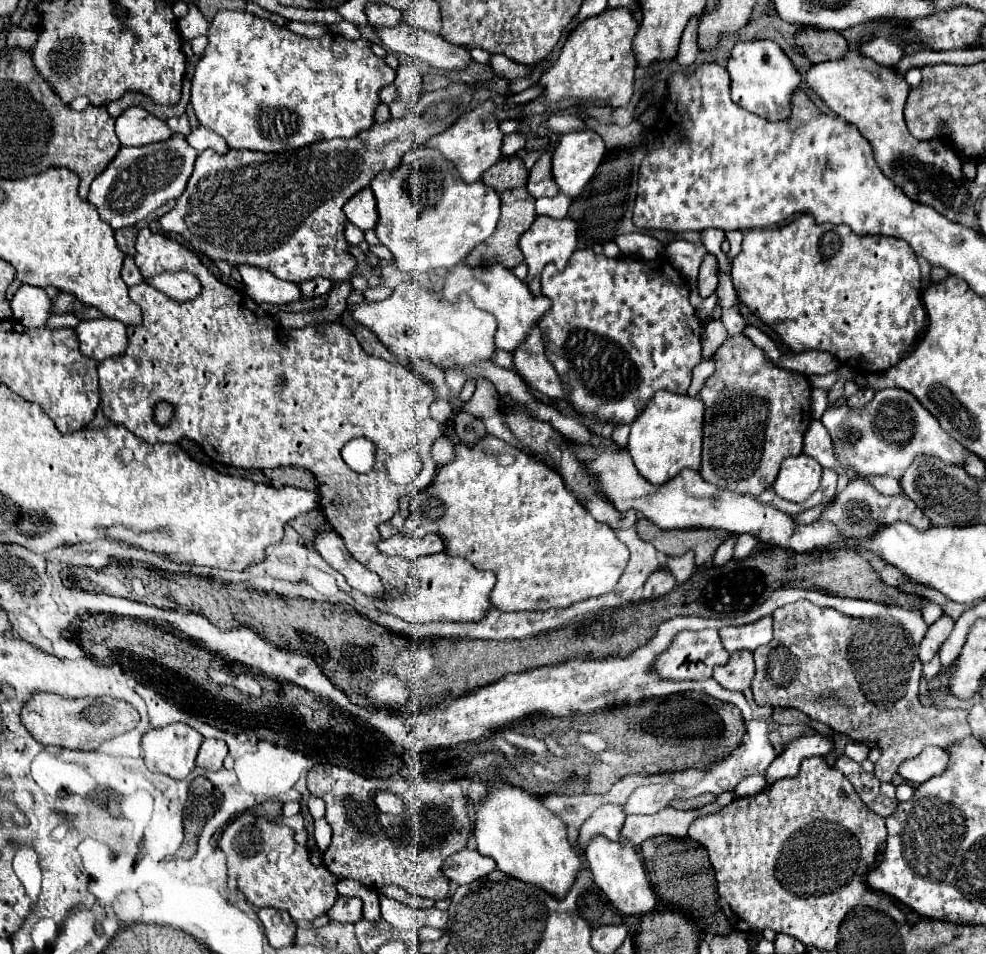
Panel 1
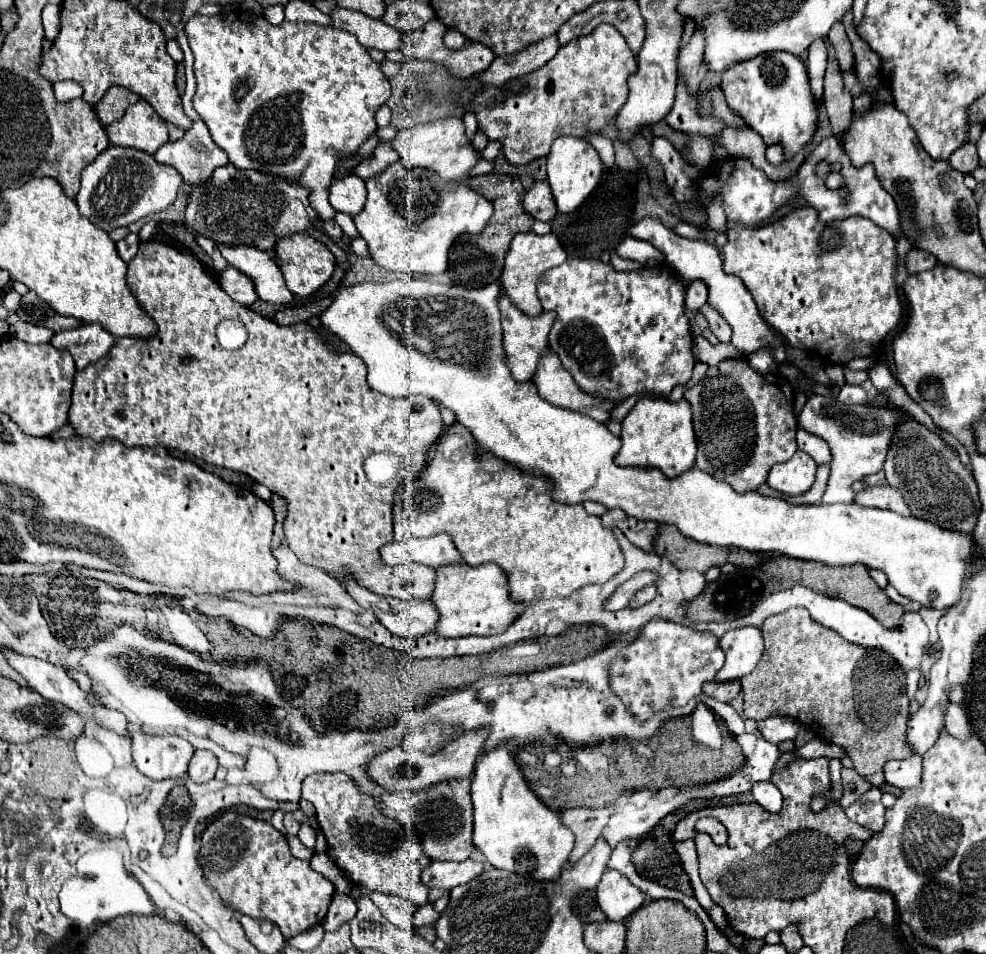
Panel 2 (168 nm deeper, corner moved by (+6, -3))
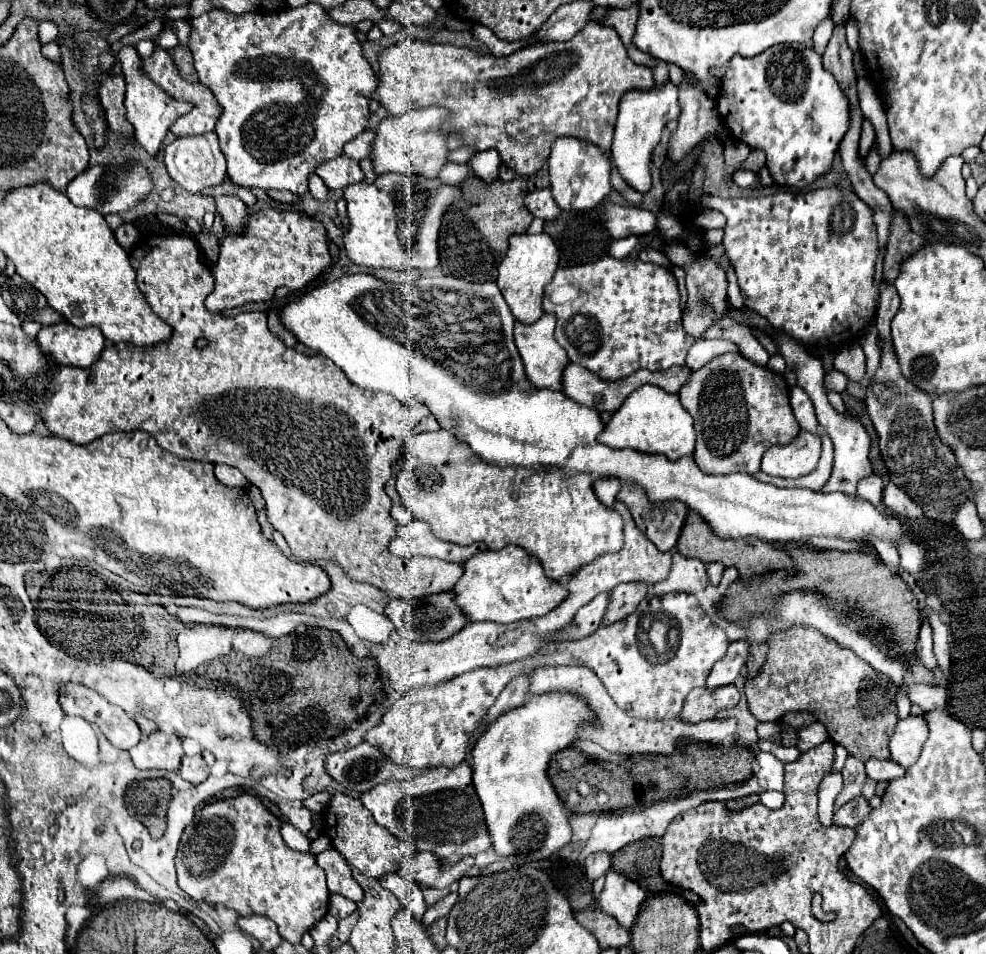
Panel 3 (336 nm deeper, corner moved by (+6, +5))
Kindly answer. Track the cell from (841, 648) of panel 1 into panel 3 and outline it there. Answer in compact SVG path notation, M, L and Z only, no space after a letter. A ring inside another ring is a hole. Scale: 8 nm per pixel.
M803 624L789 626L785 630L769 634L767 660L759 668L757 676L747 678L747 682L745 682L745 696L747 696L749 712L759 722L781 720L781 716L787 712L807 710L817 718L817 722L821 722L827 728L829 738L835 744L845 746L847 752L851 756L859 758L861 762L867 762L869 758L879 758L879 760L889 758L889 740L899 722L895 694L897 694L897 686L883 674L875 672L853 650L843 648L835 640L825 638L813 626L803 626Z

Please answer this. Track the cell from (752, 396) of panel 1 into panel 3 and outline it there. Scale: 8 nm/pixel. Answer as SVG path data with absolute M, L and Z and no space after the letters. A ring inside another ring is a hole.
M739 352L721 354L693 372L679 390L679 398L695 420L697 446L693 458L705 474L755 474L769 448L793 442L801 430L789 406L789 388L783 374L757 366Z

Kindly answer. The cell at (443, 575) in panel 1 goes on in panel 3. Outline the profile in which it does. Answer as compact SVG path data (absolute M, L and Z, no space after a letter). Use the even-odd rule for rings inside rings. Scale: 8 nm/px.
M505 546L503 550L483 550L463 564L463 576L453 588L453 602L471 622L499 622L511 624L543 616L553 610L567 594L561 582L553 582L541 570L537 558L519 550L519 546Z

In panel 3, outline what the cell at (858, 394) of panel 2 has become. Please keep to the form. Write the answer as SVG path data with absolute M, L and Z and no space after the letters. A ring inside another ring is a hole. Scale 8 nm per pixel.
M837 370L829 372L827 378L825 378L827 390L835 390L835 392L845 392L845 390L847 390L847 382L849 382L849 378L843 376L843 374L837 372Z

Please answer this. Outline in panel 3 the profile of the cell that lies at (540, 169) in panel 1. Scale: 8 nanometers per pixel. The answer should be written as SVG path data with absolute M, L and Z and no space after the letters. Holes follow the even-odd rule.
M541 188L541 190L533 190L525 196L525 208L541 220L553 220L559 216L559 206L557 202L553 202L551 190L549 188Z

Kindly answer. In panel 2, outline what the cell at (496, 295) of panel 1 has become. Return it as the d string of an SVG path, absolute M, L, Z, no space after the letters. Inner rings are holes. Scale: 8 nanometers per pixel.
M499 296L499 308L501 308L501 320L503 320L503 348L507 354L507 366L511 368L511 374L517 382L531 382L543 350L549 348L547 336L555 322L555 312L543 312L539 316L525 316L519 308L515 308L507 296Z

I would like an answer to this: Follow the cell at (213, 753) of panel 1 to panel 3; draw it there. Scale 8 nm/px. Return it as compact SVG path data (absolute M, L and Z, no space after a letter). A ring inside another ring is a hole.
M195 754L195 756L183 756L179 774L181 774L187 782L199 784L199 782L203 782L203 780L209 776L209 766L205 764L205 760L203 760L201 754Z

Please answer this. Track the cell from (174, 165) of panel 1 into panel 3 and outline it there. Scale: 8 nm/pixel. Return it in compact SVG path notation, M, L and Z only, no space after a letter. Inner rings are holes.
M129 160L123 166L101 166L101 164L91 166L67 186L67 196L75 206L97 210L103 216L107 216L107 214L123 214L127 210L133 210L151 192L153 192L151 172L139 160Z

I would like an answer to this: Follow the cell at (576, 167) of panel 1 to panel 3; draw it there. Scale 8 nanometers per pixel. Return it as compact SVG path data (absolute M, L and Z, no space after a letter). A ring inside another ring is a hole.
M557 138L551 146L549 154L549 178L551 178L551 192L555 202L561 210L589 210L597 206L609 192L609 160L605 158L599 146L591 142L583 142L579 138Z

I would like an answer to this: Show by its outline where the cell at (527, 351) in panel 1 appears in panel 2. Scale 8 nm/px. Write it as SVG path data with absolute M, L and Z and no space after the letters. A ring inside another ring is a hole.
M553 352L543 354L533 384L539 388L541 398L545 398L547 402L569 410L579 410L603 424L611 418L611 410L615 408L615 404L607 398L597 398L583 392Z

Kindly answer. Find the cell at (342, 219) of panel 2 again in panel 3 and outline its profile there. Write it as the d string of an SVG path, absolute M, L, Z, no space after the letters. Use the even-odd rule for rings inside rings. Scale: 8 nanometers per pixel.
M315 173L309 177L309 190L312 196L318 200L325 200L328 196L328 188L324 181Z

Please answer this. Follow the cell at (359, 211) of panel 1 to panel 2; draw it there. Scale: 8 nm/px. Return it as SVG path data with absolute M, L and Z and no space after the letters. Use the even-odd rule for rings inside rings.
M349 174L349 176L341 178L341 180L335 180L331 184L331 190L329 190L331 206L335 210L351 214L351 216L357 214L363 208L365 198L367 198L365 182L355 174Z

